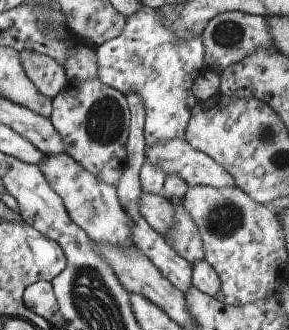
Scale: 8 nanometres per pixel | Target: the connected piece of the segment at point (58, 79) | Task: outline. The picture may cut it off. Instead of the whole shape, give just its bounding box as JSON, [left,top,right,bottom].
[19,50,68,100]

